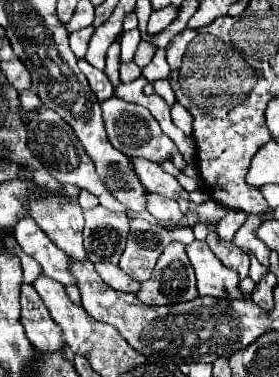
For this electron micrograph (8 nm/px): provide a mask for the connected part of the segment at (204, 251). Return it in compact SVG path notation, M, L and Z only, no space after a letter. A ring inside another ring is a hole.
M195 240L187 246L189 260L197 274L197 290L199 296L215 296L215 298L239 298L249 300L249 294L239 290L239 274L231 268L219 264L213 252L207 248L205 240Z

